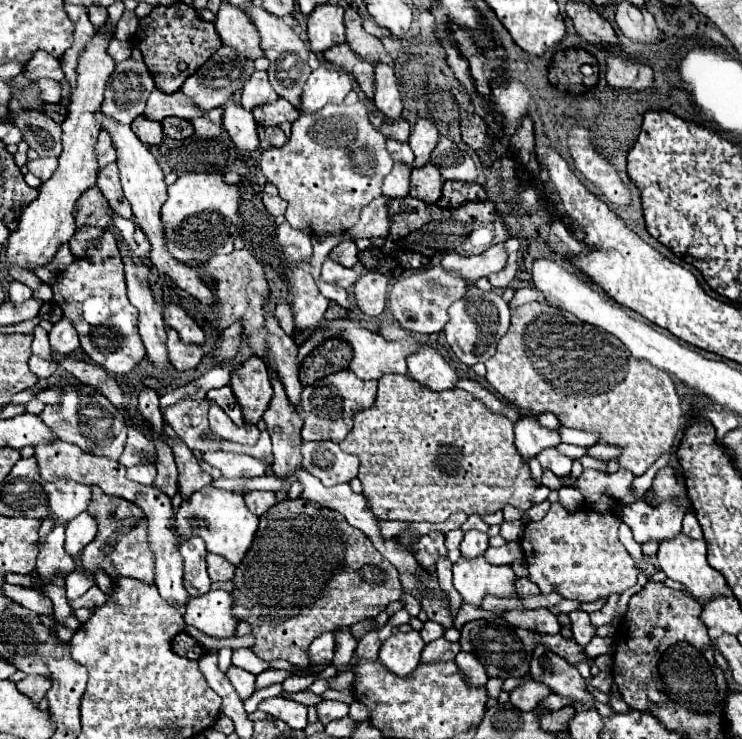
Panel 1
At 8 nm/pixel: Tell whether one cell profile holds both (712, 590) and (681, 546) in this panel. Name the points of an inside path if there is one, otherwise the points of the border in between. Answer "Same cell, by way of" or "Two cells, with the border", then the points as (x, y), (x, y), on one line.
Same cell, by way of (692, 571)

